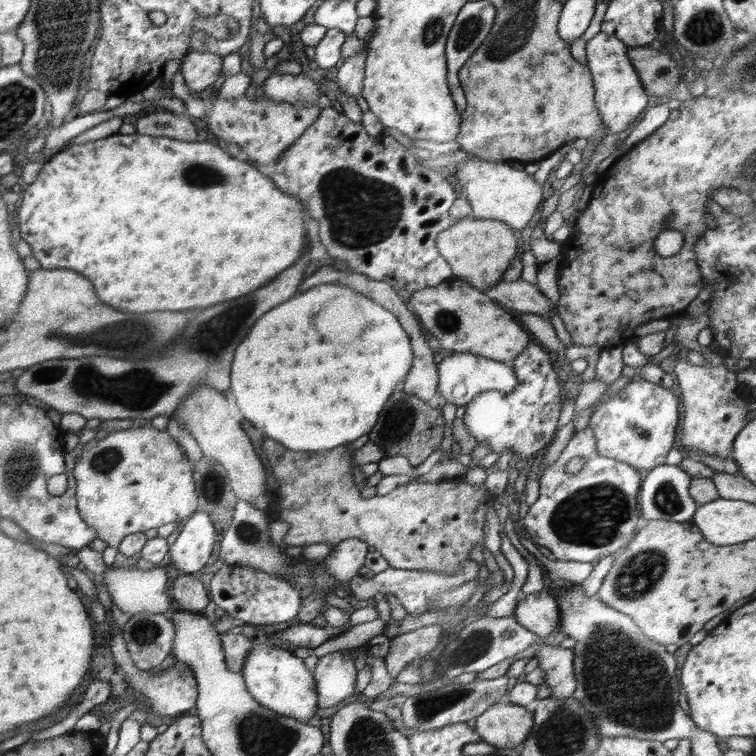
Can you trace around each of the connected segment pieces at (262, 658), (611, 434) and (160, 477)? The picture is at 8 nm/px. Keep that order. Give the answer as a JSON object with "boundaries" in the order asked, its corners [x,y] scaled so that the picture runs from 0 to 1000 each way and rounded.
{"boundaries":[[[[358,847],[348,852],[337,851],[325,866],[319,890],[328,915],[347,934],[399,955],[407,955],[417,946],[421,938],[417,894],[388,861],[378,861]]],[[[851,501],[833,505],[817,517],[786,542],[778,561],[776,566],[783,566],[783,574],[788,577],[790,598],[795,603],[828,611],[845,623],[862,622],[878,612],[882,599],[890,593],[898,548],[894,519],[888,519],[884,513],[877,513],[876,509]]],[[[188,558],[176,567],[149,571],[135,579],[130,590],[111,598],[107,604],[97,622],[102,673],[106,684],[127,701],[130,712],[143,724],[156,725],[164,709],[179,704],[200,708],[213,696],[238,690],[262,672],[254,612],[247,608],[241,590],[221,570],[201,563],[194,566]]]]}

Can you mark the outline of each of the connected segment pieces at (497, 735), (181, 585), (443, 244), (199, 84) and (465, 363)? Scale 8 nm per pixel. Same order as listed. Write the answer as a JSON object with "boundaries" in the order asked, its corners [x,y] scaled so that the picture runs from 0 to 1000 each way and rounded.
{"boundaries":[[[[671,921],[628,950],[627,964],[638,980],[651,983],[656,989],[688,991],[705,955],[705,943],[694,934],[677,930]]],[[[238,761],[228,775],[226,787],[238,804],[249,810],[266,811],[278,798],[270,774],[255,761]]],[[[619,286],[611,291],[602,292],[593,304],[582,307],[577,312],[575,324],[582,337],[595,351],[601,366],[606,366],[612,373],[622,374],[627,381],[640,388],[640,384],[646,384],[648,378],[656,378],[664,370],[664,364],[669,360],[672,352],[675,352],[676,344],[685,337],[685,333],[689,333],[684,319],[673,296],[665,295],[663,291],[624,290]]],[[[253,67],[241,78],[238,97],[254,123],[286,108],[295,91],[295,74],[279,69]]],[[[601,466],[579,481],[581,517],[585,529],[603,538],[611,538],[619,536],[638,519],[660,517],[667,522],[675,522],[687,508],[677,481],[679,478],[675,476],[657,478],[623,466]]]]}

